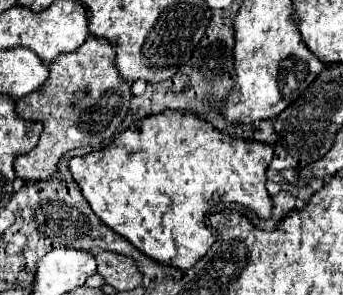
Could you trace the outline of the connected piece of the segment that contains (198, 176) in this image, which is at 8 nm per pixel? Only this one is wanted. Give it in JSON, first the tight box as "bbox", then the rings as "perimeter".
{"bbox":[69,109,273,269],"perimeter":[[[165,109],[163,113],[131,123],[109,147],[83,157],[71,157],[69,171],[95,215],[103,219],[107,227],[129,239],[149,257],[179,269],[189,269],[215,243],[215,233],[205,225],[205,215],[217,207],[217,201],[225,205],[237,201],[263,219],[271,215],[273,201],[265,187],[265,171],[271,159],[273,145],[269,143],[225,135],[191,111]]]}

